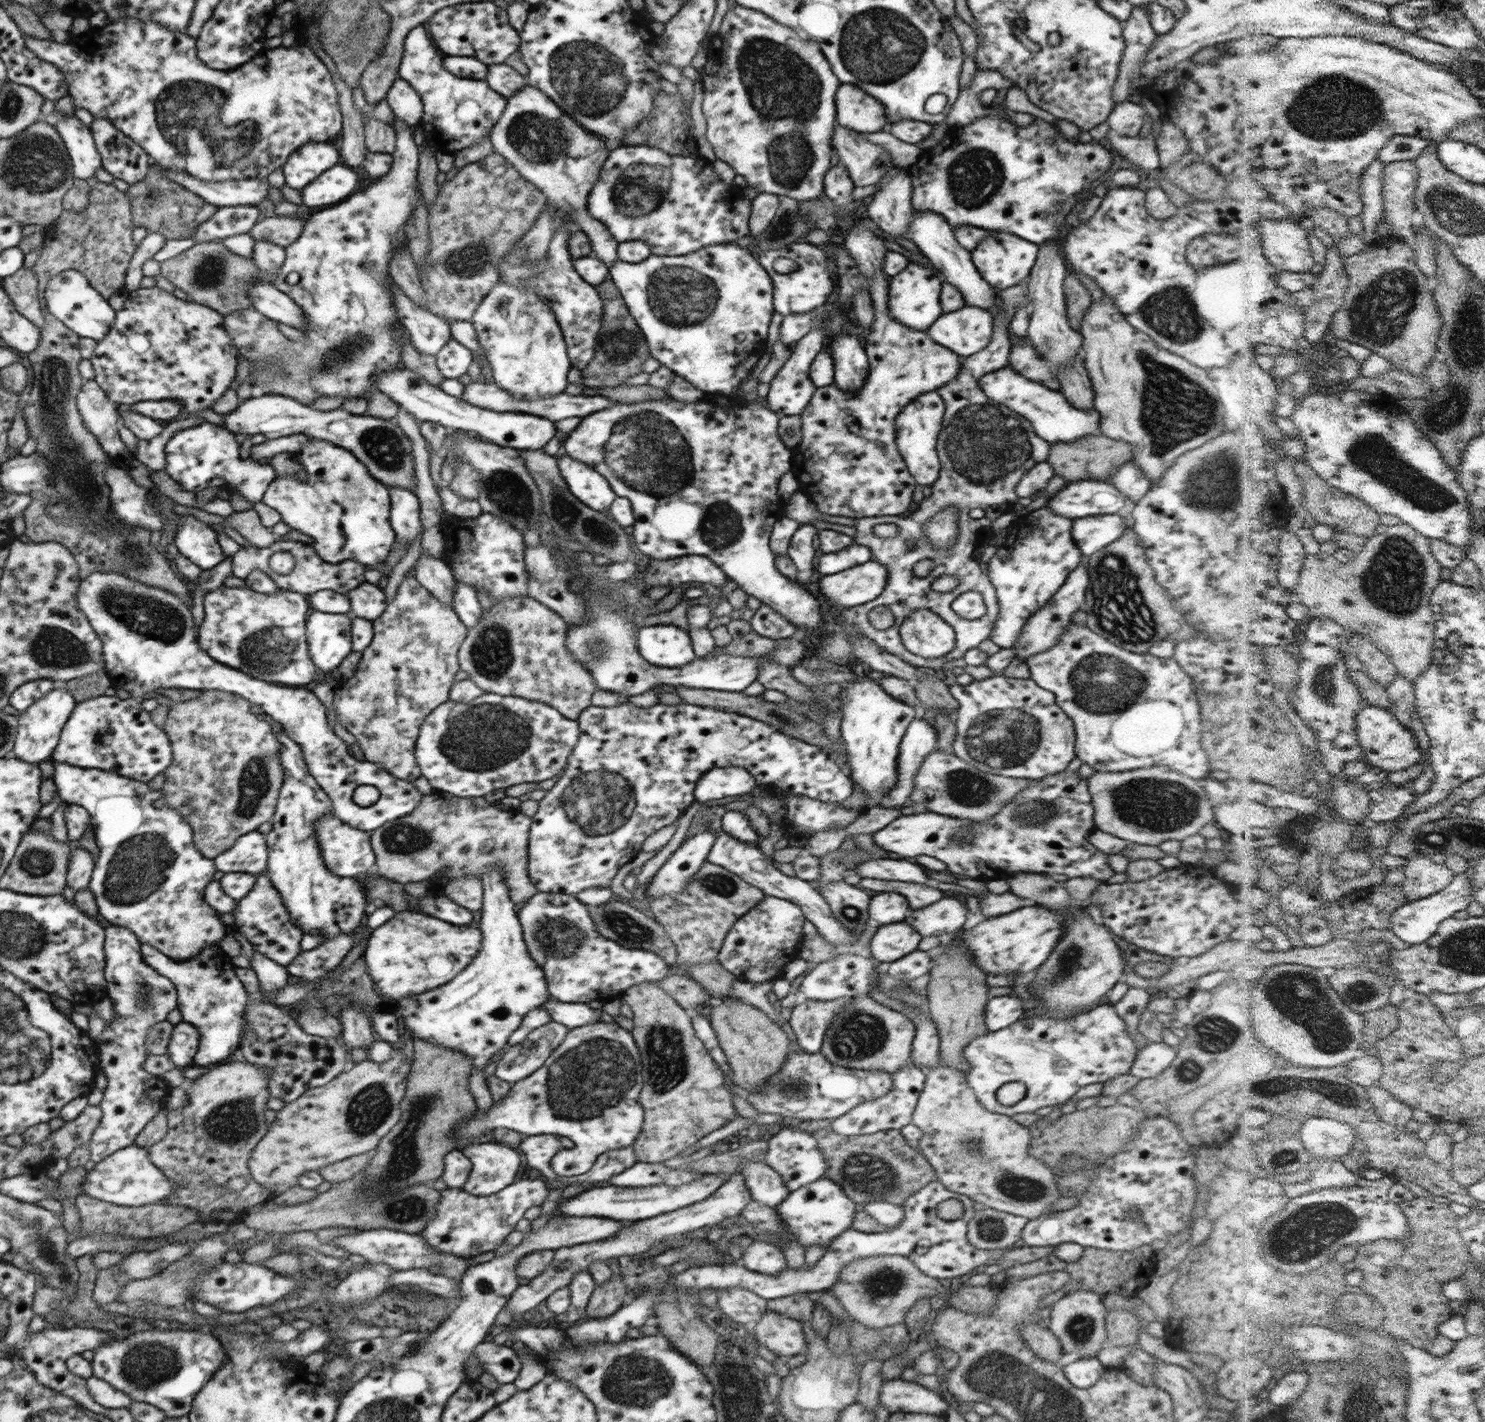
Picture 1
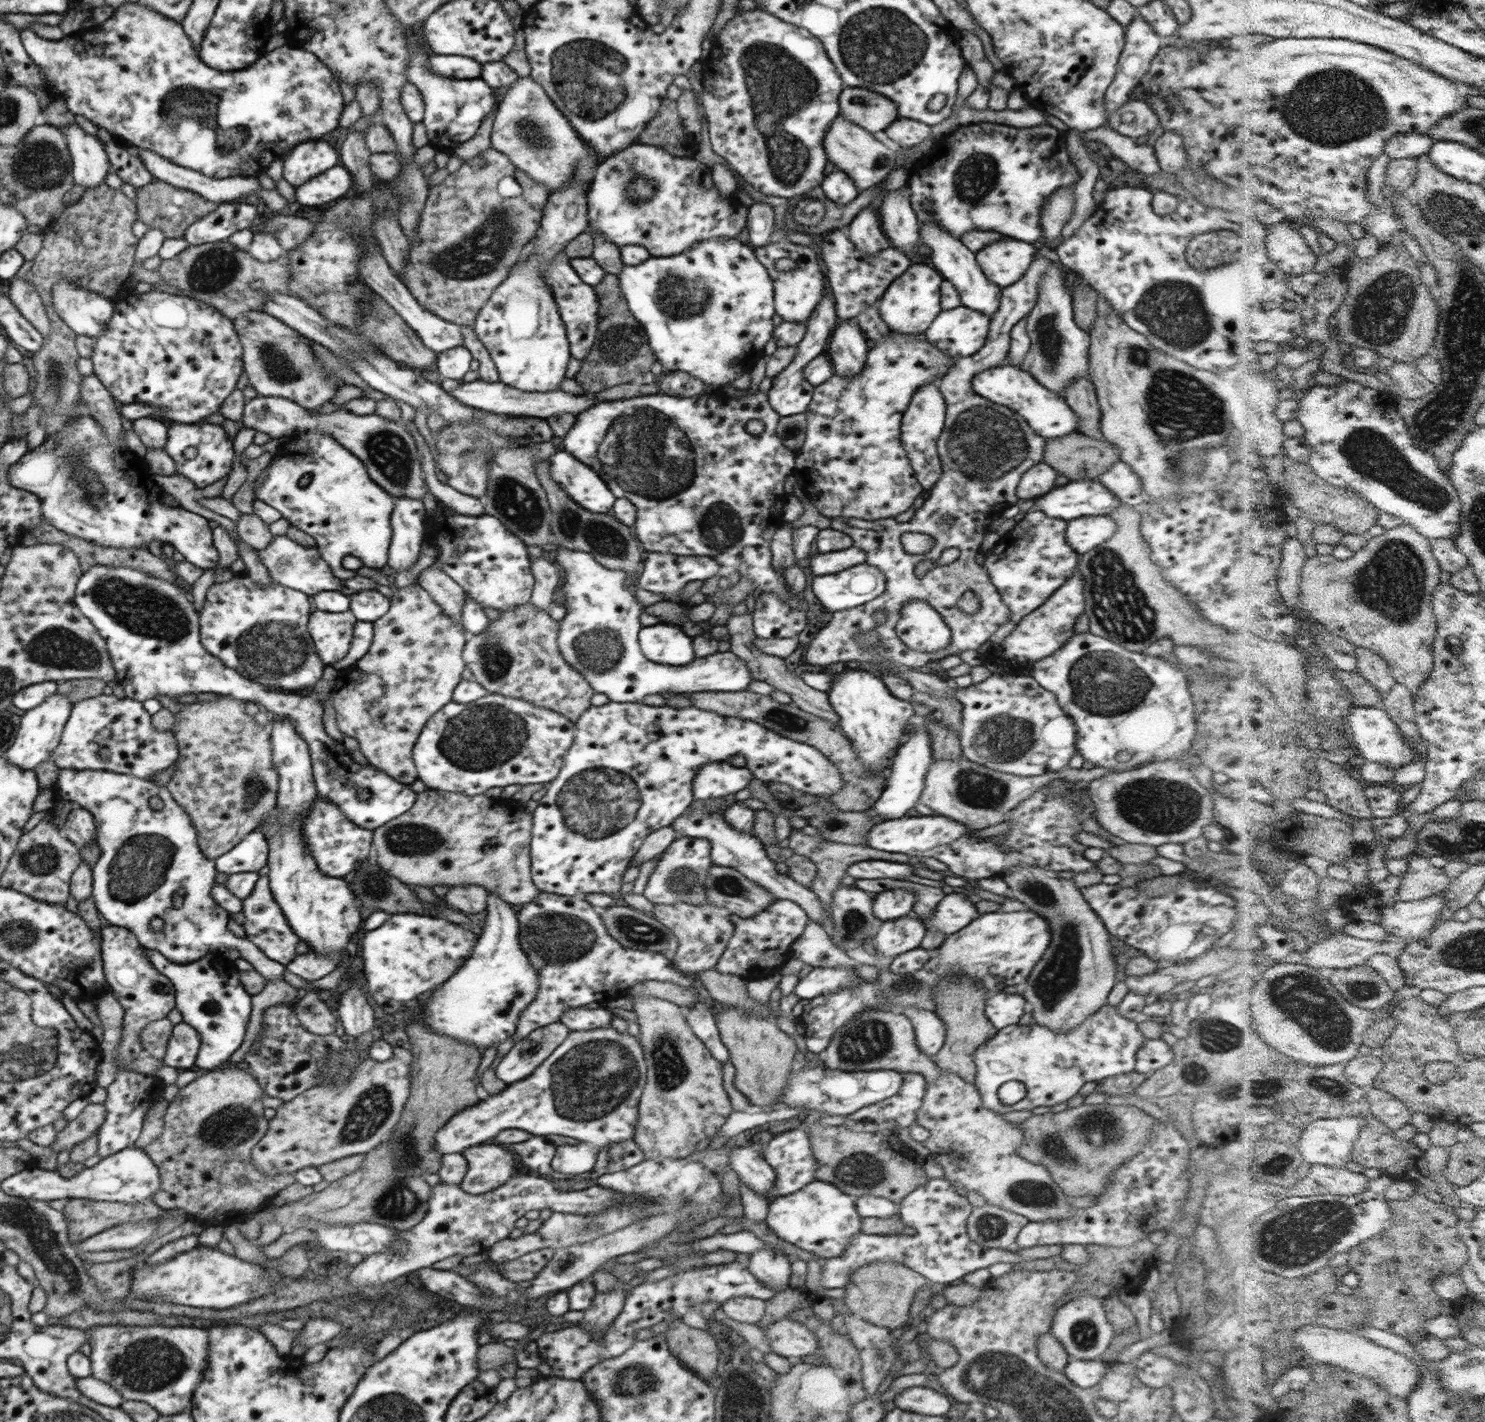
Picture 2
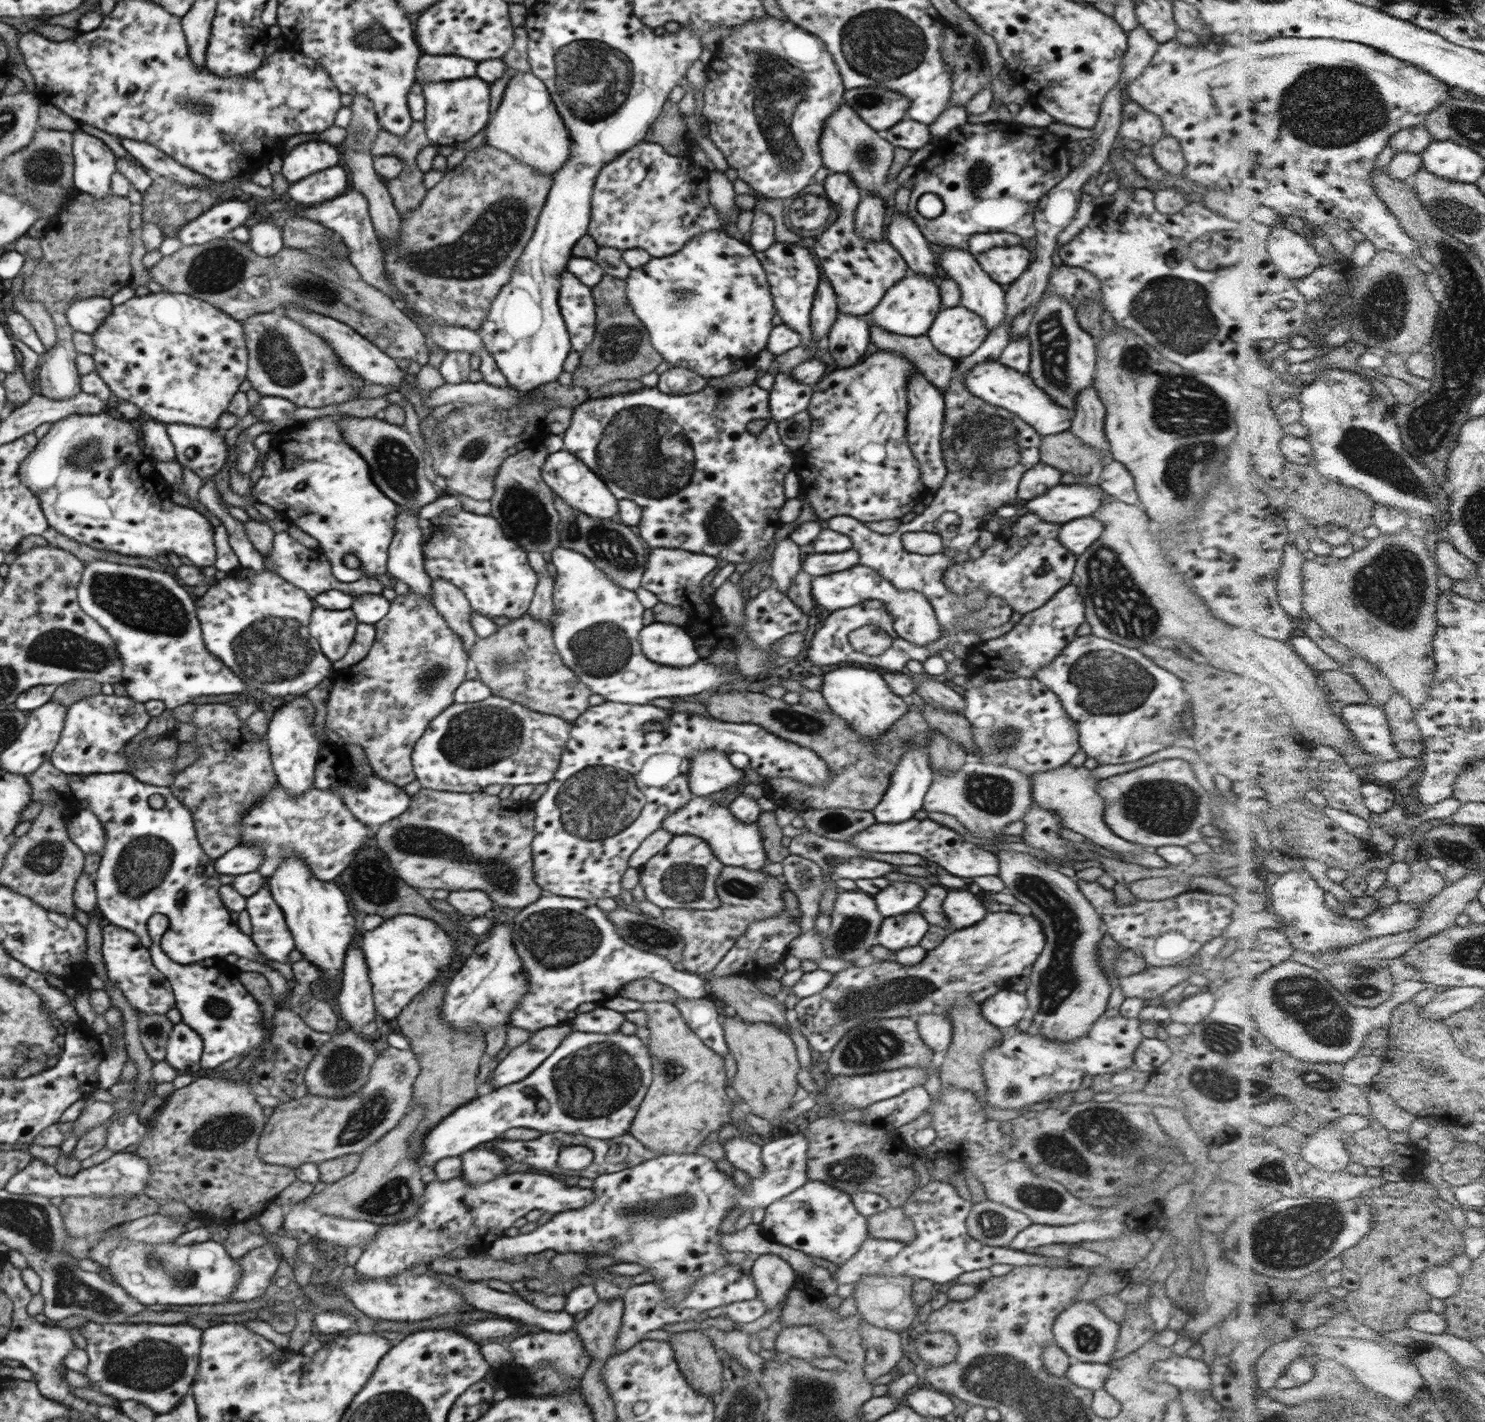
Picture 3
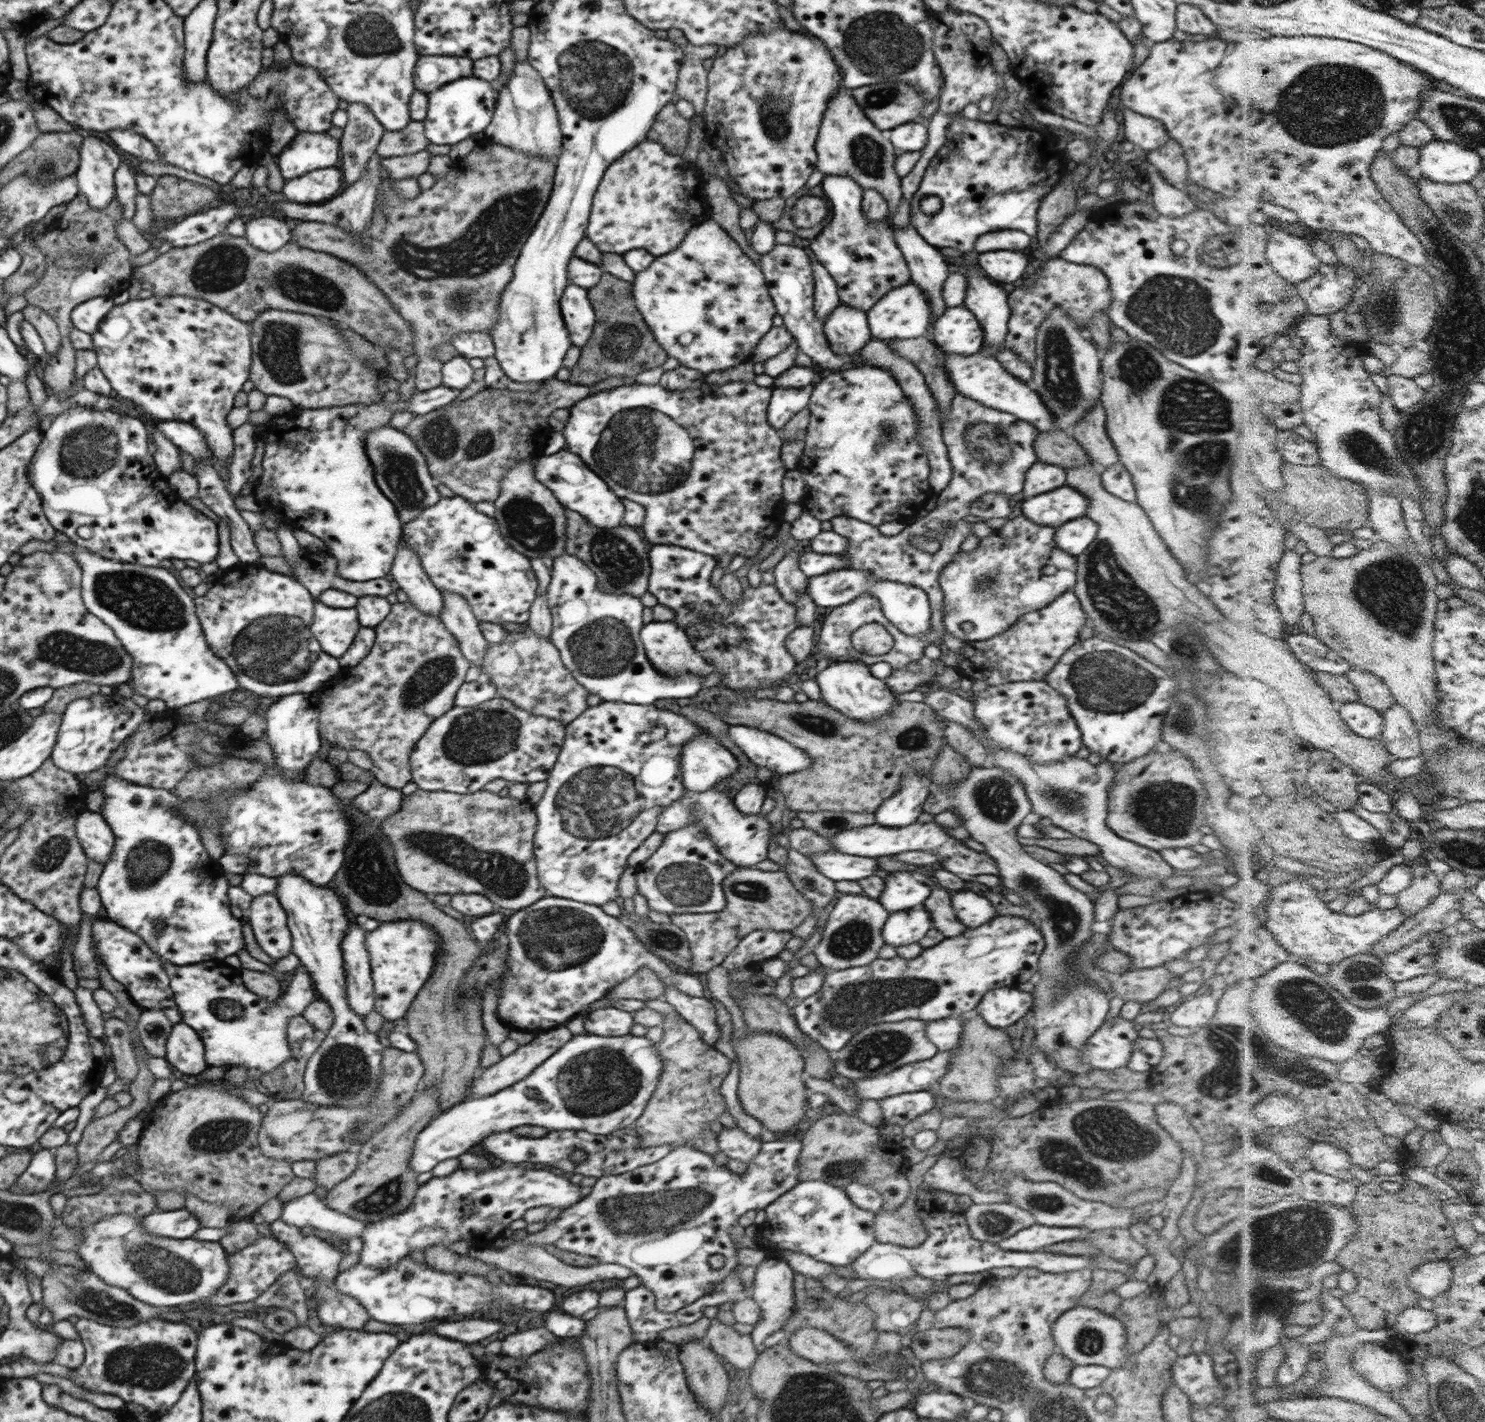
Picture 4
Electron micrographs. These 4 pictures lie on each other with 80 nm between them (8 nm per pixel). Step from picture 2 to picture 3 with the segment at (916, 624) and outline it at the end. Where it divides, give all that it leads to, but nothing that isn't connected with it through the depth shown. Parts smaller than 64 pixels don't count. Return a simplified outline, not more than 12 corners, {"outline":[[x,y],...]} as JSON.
{"outline":[[868,566],[818,576],[829,611],[878,599],[899,639],[918,646],[944,630],[922,592],[898,590]]}

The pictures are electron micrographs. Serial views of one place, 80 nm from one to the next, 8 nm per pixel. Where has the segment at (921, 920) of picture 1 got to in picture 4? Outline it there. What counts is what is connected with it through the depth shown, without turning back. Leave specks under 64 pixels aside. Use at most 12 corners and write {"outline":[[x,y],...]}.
{"outline":[[974,890],[954,894],[952,908],[964,926],[992,921],[992,899]]}

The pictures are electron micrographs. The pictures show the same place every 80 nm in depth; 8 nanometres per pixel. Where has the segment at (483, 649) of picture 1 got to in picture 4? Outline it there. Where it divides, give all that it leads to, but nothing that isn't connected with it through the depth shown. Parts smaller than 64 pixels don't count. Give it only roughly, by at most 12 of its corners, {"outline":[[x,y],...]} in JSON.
{"outline":[[524,630],[488,643],[482,679],[566,726],[590,694],[551,640]]}

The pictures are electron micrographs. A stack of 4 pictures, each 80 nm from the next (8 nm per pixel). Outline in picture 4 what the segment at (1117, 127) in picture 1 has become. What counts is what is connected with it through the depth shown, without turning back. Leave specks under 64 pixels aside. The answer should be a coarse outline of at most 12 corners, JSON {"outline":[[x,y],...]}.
{"outline":[[1126,108],[1121,136],[1150,152],[1170,139],[1158,119]]}

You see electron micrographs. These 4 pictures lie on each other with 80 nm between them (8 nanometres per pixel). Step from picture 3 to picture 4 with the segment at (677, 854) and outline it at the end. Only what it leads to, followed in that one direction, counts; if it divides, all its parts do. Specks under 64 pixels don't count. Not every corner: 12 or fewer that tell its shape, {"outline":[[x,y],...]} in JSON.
{"outline":[[693,822],[636,866],[637,892],[671,914],[719,913],[738,867]]}

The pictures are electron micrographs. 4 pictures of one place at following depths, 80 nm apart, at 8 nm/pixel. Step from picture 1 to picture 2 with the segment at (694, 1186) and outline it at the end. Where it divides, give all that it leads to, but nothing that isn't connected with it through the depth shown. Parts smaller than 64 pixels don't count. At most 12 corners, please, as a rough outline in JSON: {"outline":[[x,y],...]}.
{"outline":[[513,1175],[484,1194],[431,1187],[405,1250],[365,1254],[354,1292],[508,1238],[530,1210],[598,1214],[620,1193]]}

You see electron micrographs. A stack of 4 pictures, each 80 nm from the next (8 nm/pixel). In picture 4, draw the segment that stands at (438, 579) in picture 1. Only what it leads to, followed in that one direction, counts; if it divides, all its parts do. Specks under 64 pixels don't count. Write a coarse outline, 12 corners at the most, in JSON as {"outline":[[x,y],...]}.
{"outline":[[442,591],[439,618],[481,667],[488,642],[464,597]]}

